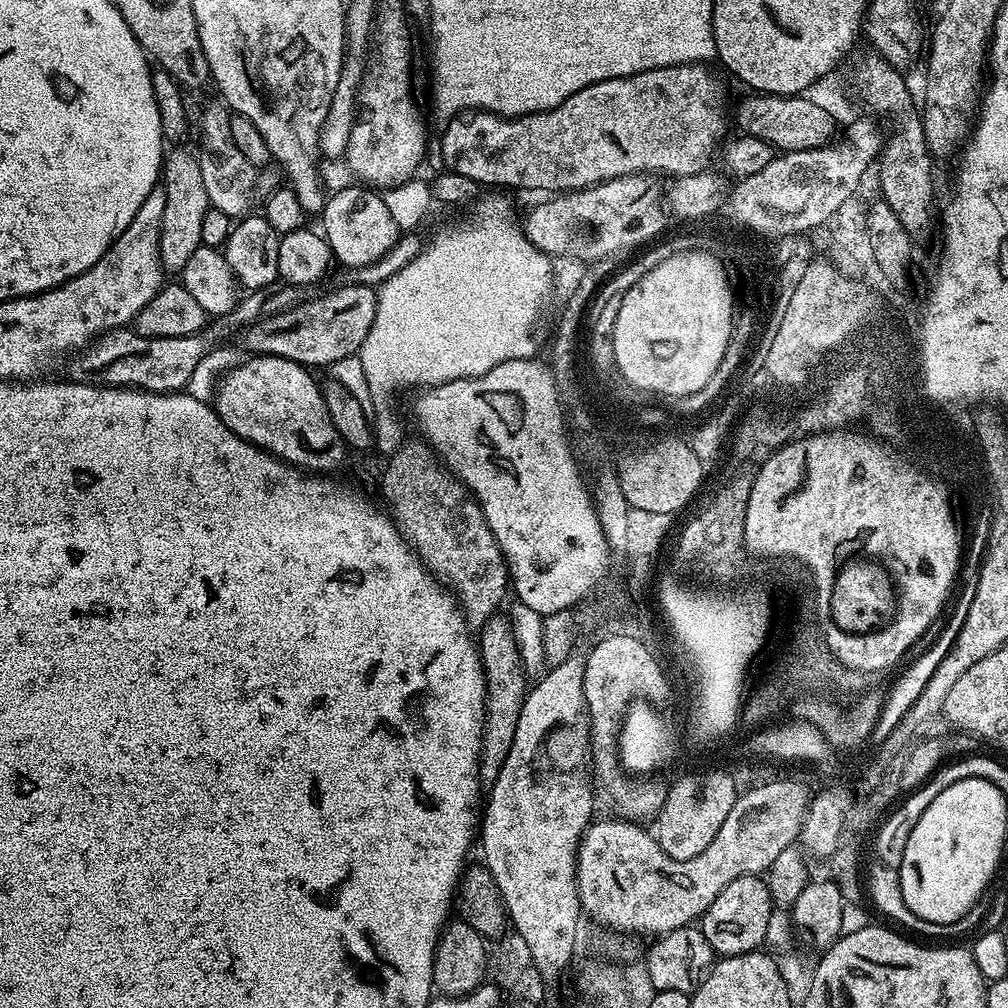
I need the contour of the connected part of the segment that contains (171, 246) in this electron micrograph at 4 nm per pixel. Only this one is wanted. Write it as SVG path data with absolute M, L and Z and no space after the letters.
M169 151L162 166L162 187L167 194L167 208L160 232L160 264L165 273L178 274L194 251L202 246L202 223L206 210L211 207L198 158L193 153L191 156L188 152Z

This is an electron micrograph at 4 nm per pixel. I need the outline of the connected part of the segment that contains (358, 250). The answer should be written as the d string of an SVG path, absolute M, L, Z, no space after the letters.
M368 186L344 188L327 197L324 201L322 235L328 241L335 263L345 264L349 270L370 266L378 262L396 244L402 235L402 229L394 222L386 207L383 195Z

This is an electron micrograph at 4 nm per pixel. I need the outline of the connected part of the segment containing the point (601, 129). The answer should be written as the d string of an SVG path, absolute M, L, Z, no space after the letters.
M704 62L675 64L674 66L662 66L654 70L646 70L642 74L603 80L578 90L578 94L570 94L570 98L566 98L566 102L562 102L556 108L551 108L545 112L531 112L529 116L501 118L492 112L479 110L462 112L443 125L444 133L440 136L440 156L444 159L443 167L447 171L457 172L466 178L470 178L478 186L497 184L500 188L541 188L544 194L564 194L569 190L591 188L603 184L605 180L629 176L635 172L647 172L649 174L670 172L674 178L698 174L711 165L708 163L711 162L712 155L715 154L716 147L720 144L720 139L728 132L728 112L724 109L724 88L720 85L719 78L708 67L709 65Z

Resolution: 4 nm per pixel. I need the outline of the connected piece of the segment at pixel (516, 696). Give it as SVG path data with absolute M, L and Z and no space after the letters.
M507 615L491 616L486 618L484 624L479 625L478 647L484 667L484 738L480 751L480 779L490 786L498 778L506 762L506 754L510 754L514 730L518 730L518 714L522 714L524 699L528 696L530 676L520 657L515 627Z

